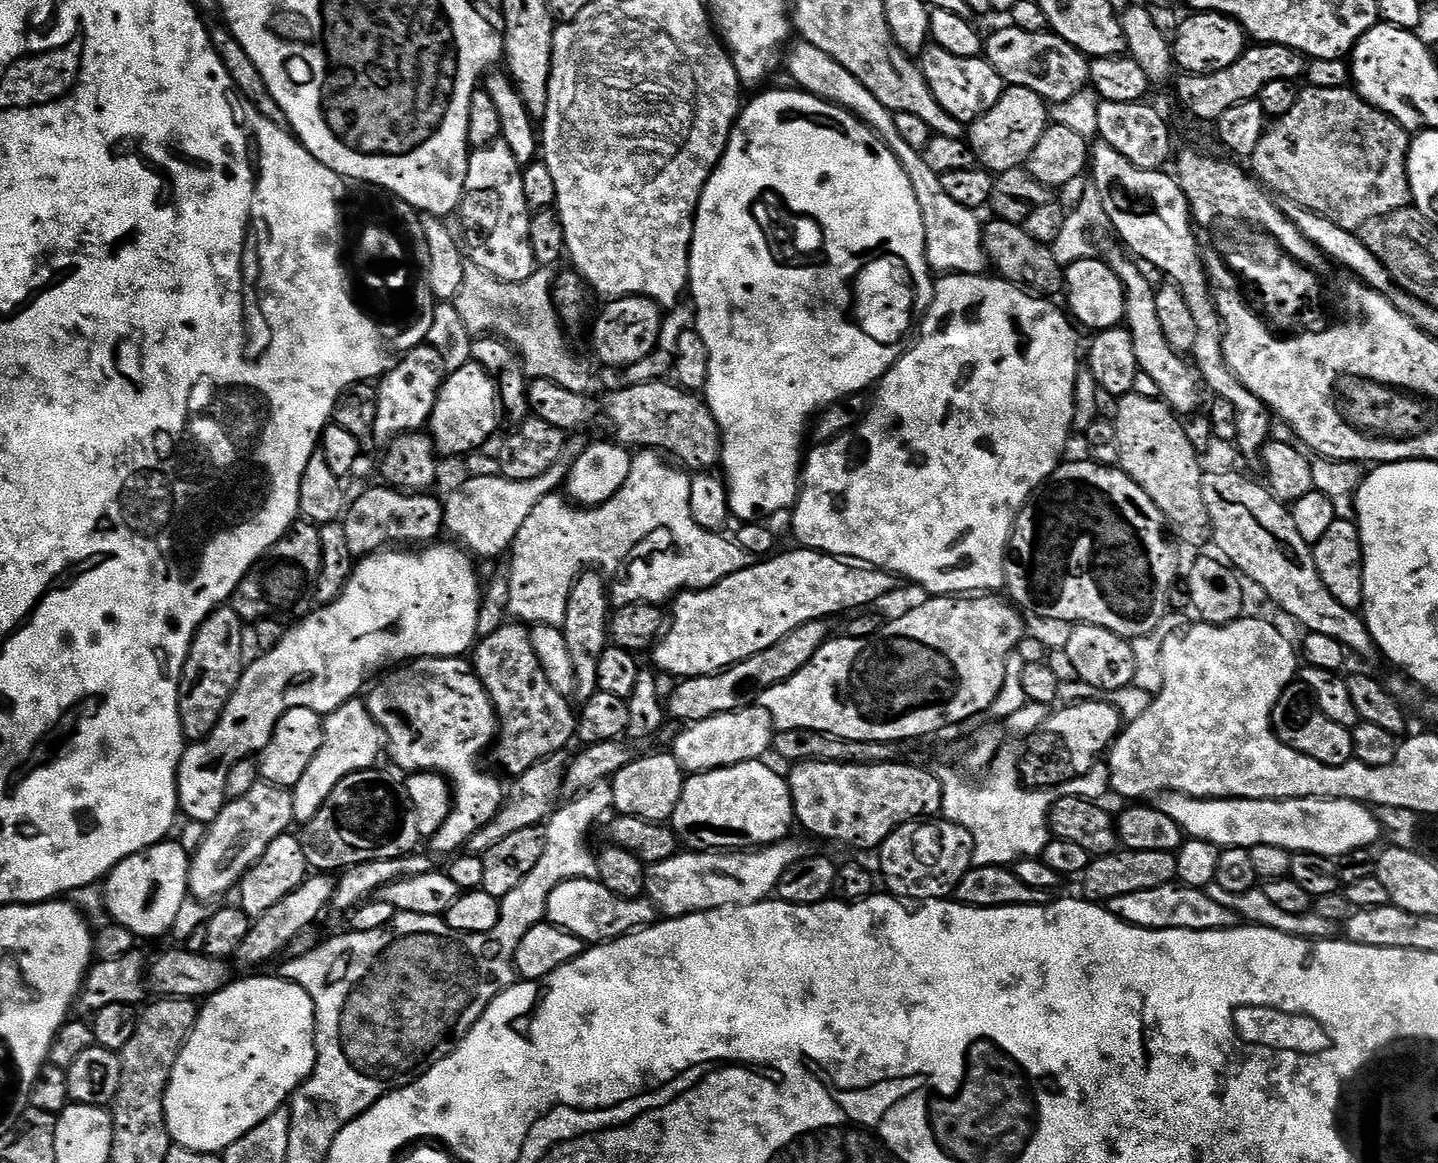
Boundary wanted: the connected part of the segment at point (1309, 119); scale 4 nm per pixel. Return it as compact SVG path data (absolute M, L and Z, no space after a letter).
M1308 86L1286 114L1275 117L1265 127L1250 157L1250 172L1280 200L1298 202L1298 206L1306 206L1306 210L1314 210L1314 214L1330 218L1330 222L1338 222L1338 226L1359 233L1371 220L1380 220L1412 204L1408 181L1409 143L1409 132L1397 120L1373 104L1367 104L1351 87L1318 90Z

